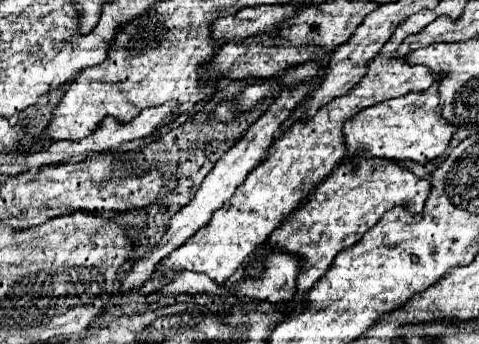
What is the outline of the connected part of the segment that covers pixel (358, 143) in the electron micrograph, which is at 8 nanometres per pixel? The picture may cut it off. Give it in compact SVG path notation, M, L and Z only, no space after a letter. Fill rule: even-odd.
M432 83L432 87L424 93L410 93L398 99L388 99L382 105L368 107L344 125L344 137L350 155L368 151L374 157L386 157L394 161L410 159L416 163L428 163L438 159L444 155L452 135L454 125L442 117L438 83ZM396 111L400 111L400 123L396 123Z

